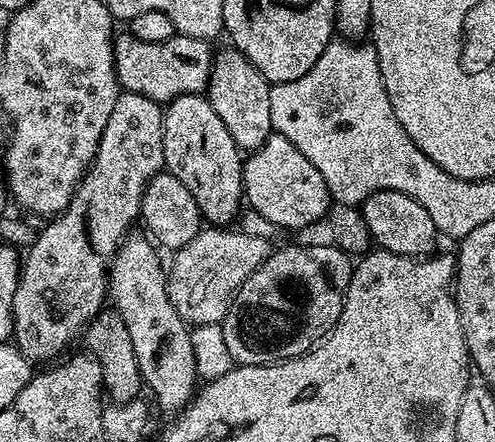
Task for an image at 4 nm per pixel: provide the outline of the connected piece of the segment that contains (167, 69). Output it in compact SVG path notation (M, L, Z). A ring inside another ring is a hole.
M128 31L113 38L113 58L118 86L124 92L143 95L158 103L168 103L184 93L204 94L209 88L214 46L194 37L176 36L163 43L143 43Z

